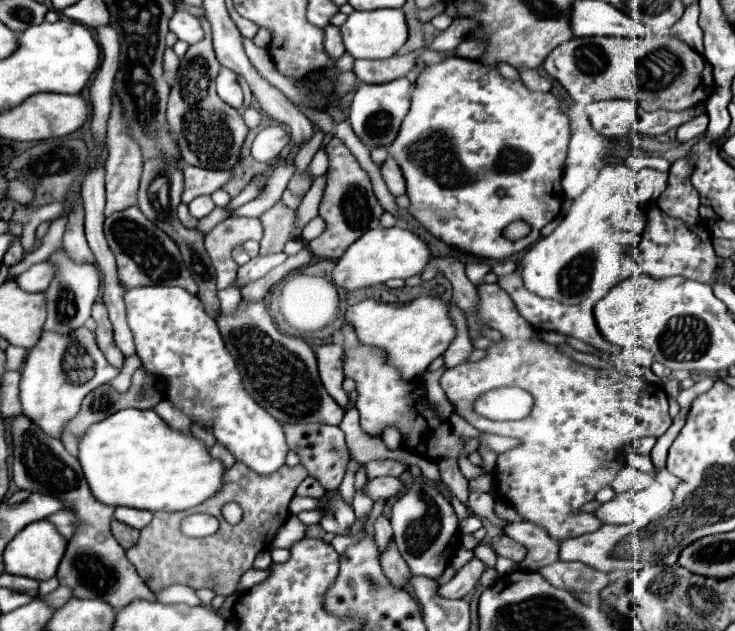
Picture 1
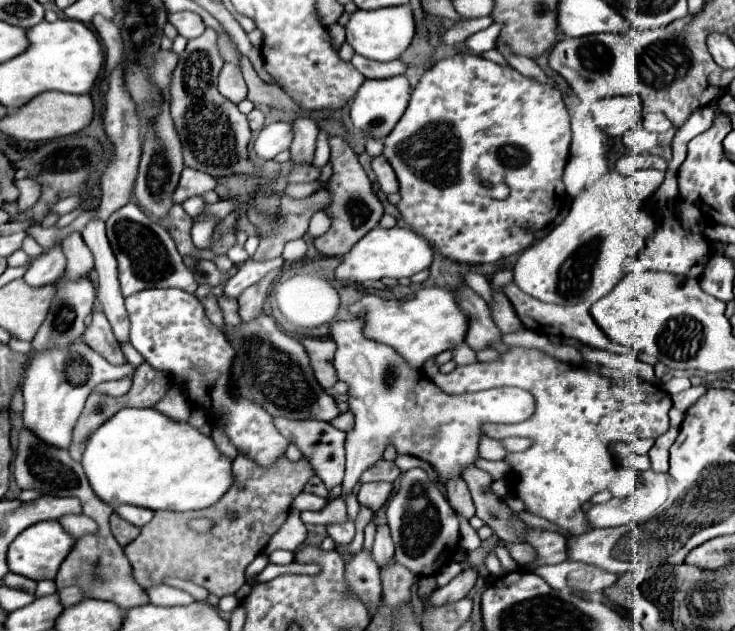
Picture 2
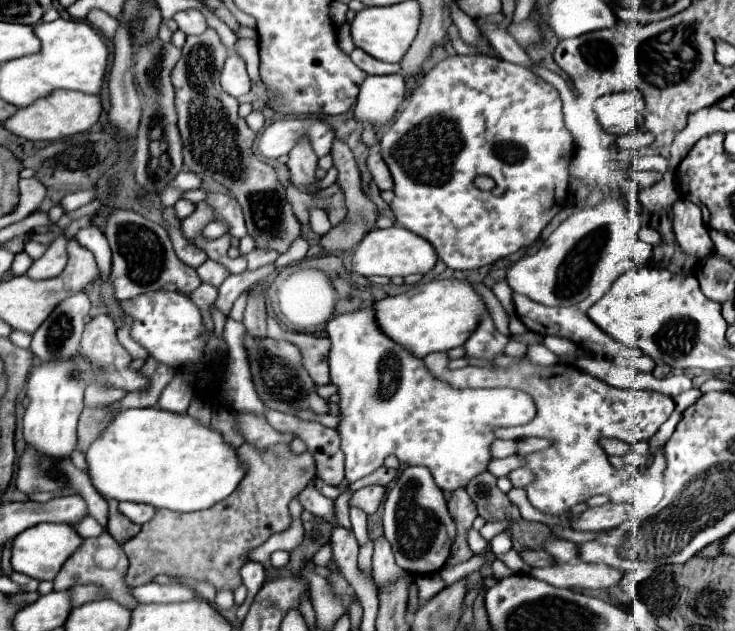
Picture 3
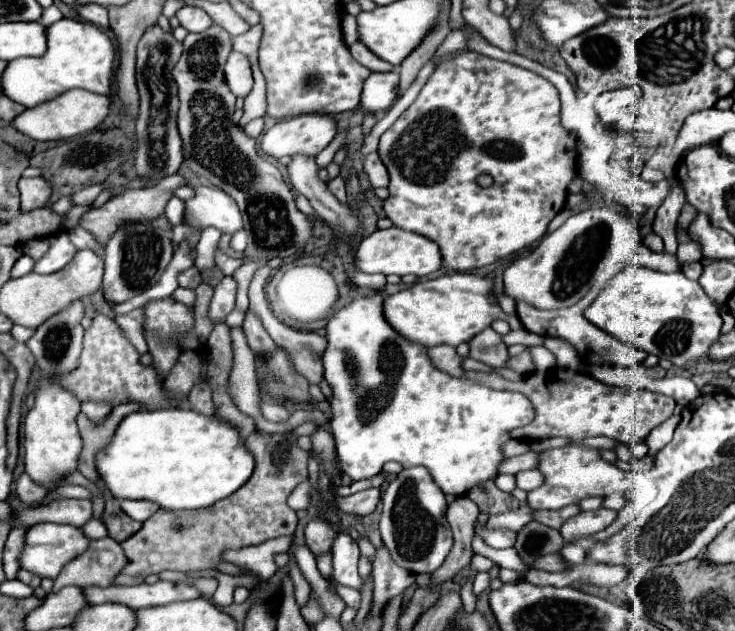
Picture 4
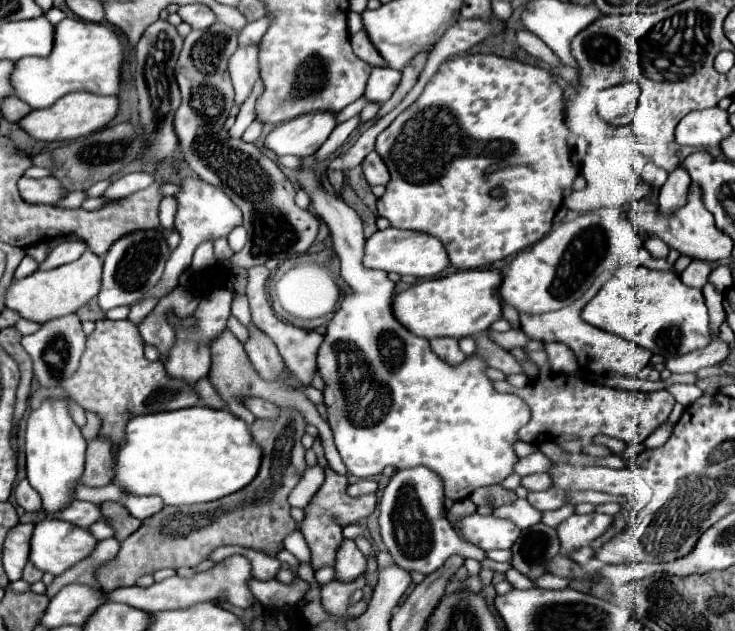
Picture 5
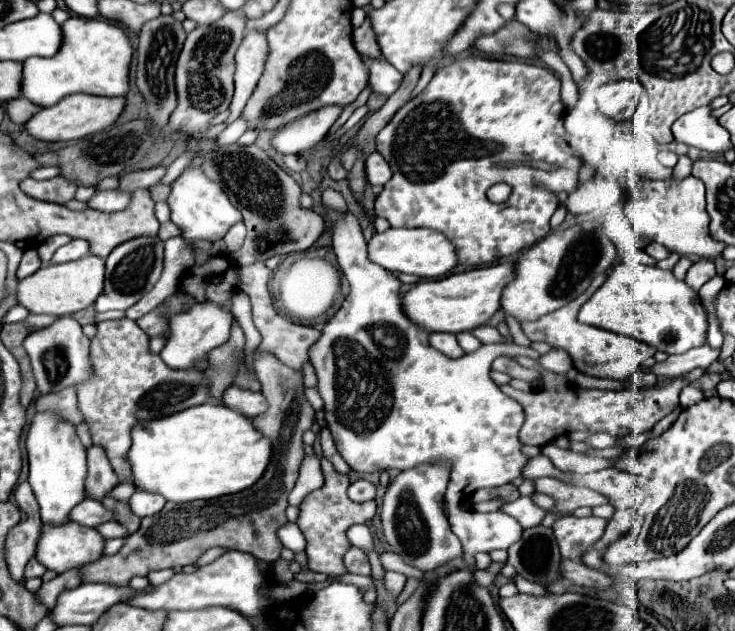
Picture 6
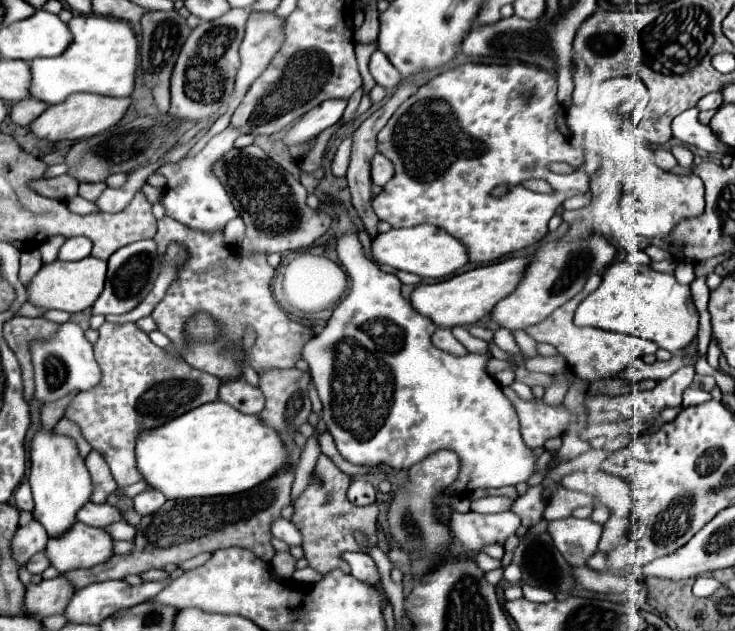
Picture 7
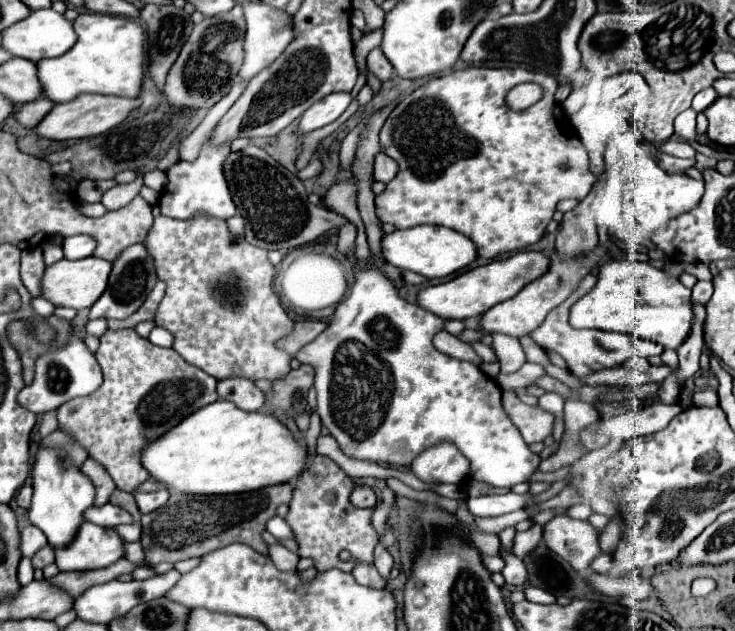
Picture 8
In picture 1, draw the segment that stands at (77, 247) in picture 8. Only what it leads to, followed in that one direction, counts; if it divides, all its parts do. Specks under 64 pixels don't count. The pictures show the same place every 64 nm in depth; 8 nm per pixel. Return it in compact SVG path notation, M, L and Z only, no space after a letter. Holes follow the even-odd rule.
M48 260L34 264L22 276L18 276L16 282L26 292L44 292L48 288L48 284L52 282L52 264L48 264Z

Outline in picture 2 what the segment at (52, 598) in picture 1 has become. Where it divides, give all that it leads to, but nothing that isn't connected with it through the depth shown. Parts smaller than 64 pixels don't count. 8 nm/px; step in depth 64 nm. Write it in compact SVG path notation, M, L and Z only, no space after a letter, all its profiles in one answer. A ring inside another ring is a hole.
M68 586L68 588L60 590L58 594L60 594L60 600L62 600L62 604L64 604L66 608L72 606L72 604L78 604L80 600L86 600L84 592L80 592L80 588L76 588L76 586Z

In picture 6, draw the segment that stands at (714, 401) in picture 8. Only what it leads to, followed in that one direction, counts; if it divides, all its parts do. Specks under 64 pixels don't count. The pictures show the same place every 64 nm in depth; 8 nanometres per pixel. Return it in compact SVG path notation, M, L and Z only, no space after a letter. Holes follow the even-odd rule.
M692 384L686 386L686 388L680 392L680 404L682 404L682 408L688 408L688 406L700 402L700 400L704 400L704 392L702 392L700 388L692 386Z

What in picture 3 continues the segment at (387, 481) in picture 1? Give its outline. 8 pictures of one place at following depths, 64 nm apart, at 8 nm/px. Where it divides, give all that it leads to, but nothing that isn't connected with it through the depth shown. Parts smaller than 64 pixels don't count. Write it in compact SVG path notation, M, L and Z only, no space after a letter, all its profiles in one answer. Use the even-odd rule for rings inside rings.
M366 486L352 494L352 498L348 500L348 506L356 506L356 508L364 510L366 514L374 514L378 510L384 494L386 494L384 486Z

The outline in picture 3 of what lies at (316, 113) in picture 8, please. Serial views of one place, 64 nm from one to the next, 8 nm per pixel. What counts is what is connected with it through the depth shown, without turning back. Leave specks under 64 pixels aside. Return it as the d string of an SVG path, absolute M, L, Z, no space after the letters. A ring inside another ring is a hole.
M284 118L270 124L258 138L258 150L266 158L288 154L302 138L308 138L318 158L330 152L334 142L332 126L322 118Z

